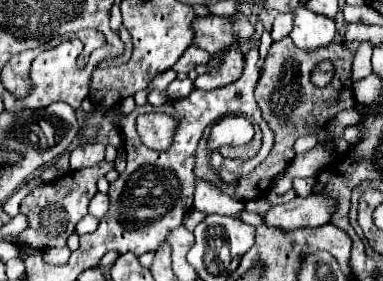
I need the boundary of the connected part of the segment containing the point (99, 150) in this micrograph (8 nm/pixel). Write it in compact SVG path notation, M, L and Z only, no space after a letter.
M93 140L93 142L77 146L71 152L69 164L71 164L71 170L83 170L83 168L89 168L89 166L97 166L103 158L105 158L105 144Z

